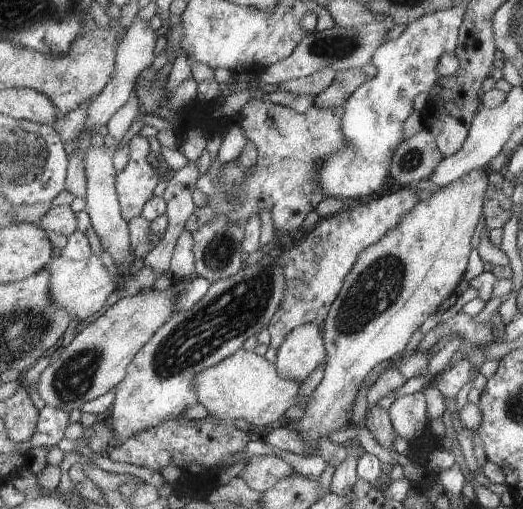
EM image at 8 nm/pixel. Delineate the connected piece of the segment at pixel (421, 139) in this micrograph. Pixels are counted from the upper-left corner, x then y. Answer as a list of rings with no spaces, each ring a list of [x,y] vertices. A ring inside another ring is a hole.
[[[425,129],[401,142],[395,151],[390,175],[399,185],[407,188],[413,183],[429,179],[444,158],[436,135]]]

